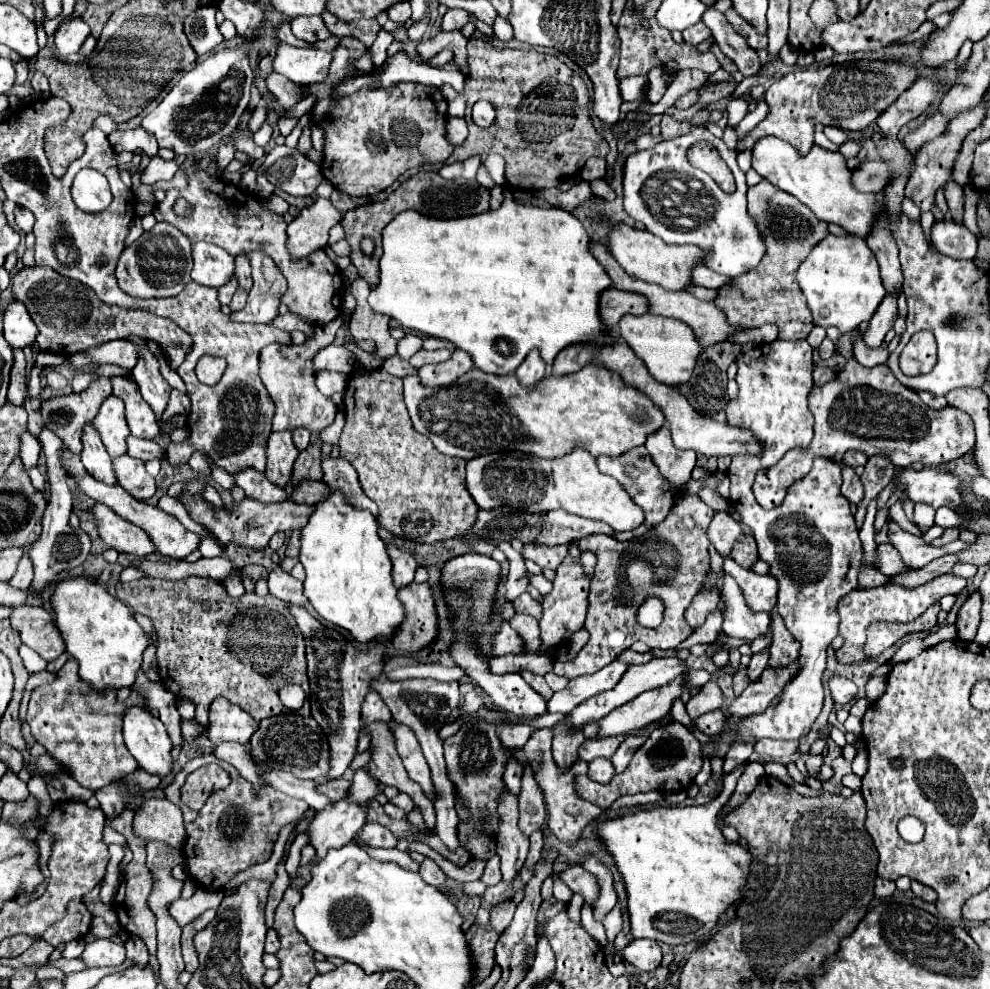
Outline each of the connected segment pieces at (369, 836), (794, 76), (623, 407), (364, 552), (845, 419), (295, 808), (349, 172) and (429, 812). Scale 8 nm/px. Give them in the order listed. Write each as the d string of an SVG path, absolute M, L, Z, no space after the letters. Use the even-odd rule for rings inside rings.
M366 823L362 827L362 831L356 835L356 841L362 841L370 847L396 847L398 839L392 837L392 831L390 829L384 829L382 825L376 825L376 823Z
M908 57L900 61L862 59L840 65L824 65L820 69L794 69L768 87L764 95L770 105L768 117L738 143L738 151L752 149L754 141L764 135L776 135L804 155L814 145L812 129L816 123L862 131L874 123L880 113L884 113L916 81L916 77L918 67Z
M588 363L584 369L568 375L568 377L552 377L548 375L544 381L538 381L532 387L524 387L516 381L516 375L492 375L480 369L470 369L460 377L454 385L430 389L422 387L416 375L408 375L404 381L404 399L414 423L414 429L436 445L436 449L444 455L462 457L470 461L472 457L480 457L484 453L504 453L504 451L522 451L532 453L544 459L564 457L574 447L584 447L592 457L600 455L622 455L632 447L644 445L646 437L664 425L662 413L652 405L652 401L640 391L626 387L618 373L596 367Z
M328 487L328 493L320 499L320 503L312 505L312 515L300 531L300 563L306 569L304 595L310 599L312 607L326 621L348 629L356 641L366 643L376 637L390 639L396 627L404 621L404 607L396 597L398 589L390 577L392 563L386 553L386 545L378 535L378 521L368 509L348 505L344 495L332 487Z
M850 357L836 379L812 389L808 407L816 421L812 443L788 451L774 467L756 473L752 491L764 509L782 503L790 481L804 477L814 457L828 457L838 463L846 451L856 449L868 457L888 457L896 467L912 467L914 463L932 467L958 459L974 447L974 425L968 413L956 407L940 411L926 407L916 391L900 385L886 363L864 367Z
M204 755L188 761L180 773L176 773L174 781L164 789L168 801L174 805L180 805L180 811L184 813L184 827L186 827L186 843L184 843L184 863L190 873L190 877L206 889L216 889L222 883L226 885L232 877L236 877L240 871L264 863L270 859L274 843L278 839L278 833L284 825L294 823L300 819L300 815L308 809L308 805L300 799L292 799L272 787L262 787L260 791L254 791L254 785L240 777L236 767L216 759L214 755ZM208 763L218 763L222 765L228 773L232 783L214 793L206 805L200 811L192 811L180 801L180 787L184 785L186 777L196 771L202 765Z
M342 37L338 47L332 51L332 69L322 83L306 87L306 97L310 93L316 95L312 105L312 123L324 131L324 159L322 159L322 175L342 193L364 197L376 195L390 187L404 171L412 167L422 167L426 163L444 163L452 155L452 143L446 139L446 117L448 103L442 97L440 89L422 83L396 83L390 87L362 87L352 95L340 95L336 91L336 83L346 81L354 71L354 61L358 61L368 49L356 37Z
M372 721L372 725L364 723L362 731L366 735L370 735L370 749L372 749L370 763L368 763L370 773L380 783L392 785L398 791L408 793L414 799L414 803L420 807L426 825L434 829L434 823L436 823L434 805L432 805L432 801L428 801L428 797L424 797L424 791L420 789L420 785L416 785L416 781L412 781L408 777L408 771L404 769L404 765L396 753L394 737L392 737L390 729L386 727L386 723L380 723L380 721Z

